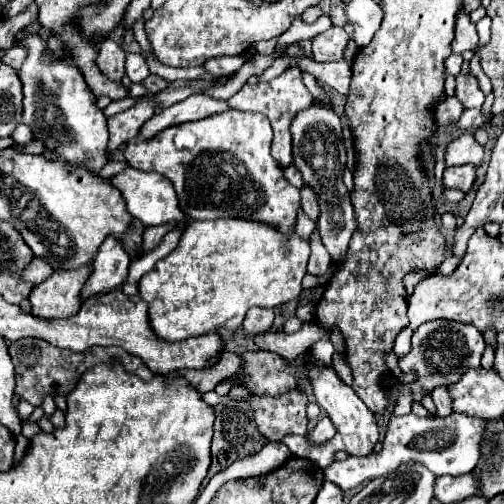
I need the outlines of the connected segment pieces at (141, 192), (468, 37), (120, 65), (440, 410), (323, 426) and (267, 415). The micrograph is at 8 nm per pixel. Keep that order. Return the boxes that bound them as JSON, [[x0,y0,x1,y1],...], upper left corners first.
[[111,168,189,228],[451,10,479,54],[97,38,125,82],[437,388,451,418],[309,418,335,442],[247,388,307,440]]

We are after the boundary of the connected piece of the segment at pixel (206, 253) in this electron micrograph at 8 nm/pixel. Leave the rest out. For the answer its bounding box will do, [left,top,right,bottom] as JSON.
[139,220,309,342]

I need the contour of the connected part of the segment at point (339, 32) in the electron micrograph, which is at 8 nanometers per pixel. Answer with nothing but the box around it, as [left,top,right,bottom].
[313,28,349,62]

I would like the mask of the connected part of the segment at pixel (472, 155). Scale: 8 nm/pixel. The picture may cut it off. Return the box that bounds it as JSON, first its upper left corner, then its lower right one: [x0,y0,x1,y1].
[445,132,483,166]

